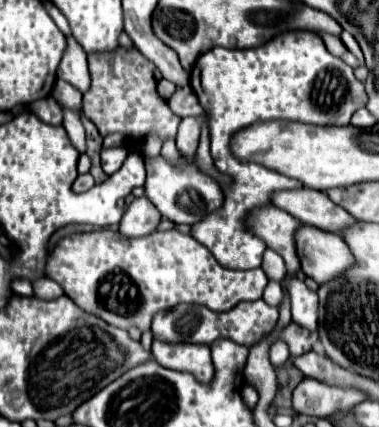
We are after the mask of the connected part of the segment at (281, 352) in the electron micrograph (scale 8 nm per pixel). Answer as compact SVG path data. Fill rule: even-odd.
M276 341L269 350L269 359L273 366L283 365L289 358L289 349L285 342Z

